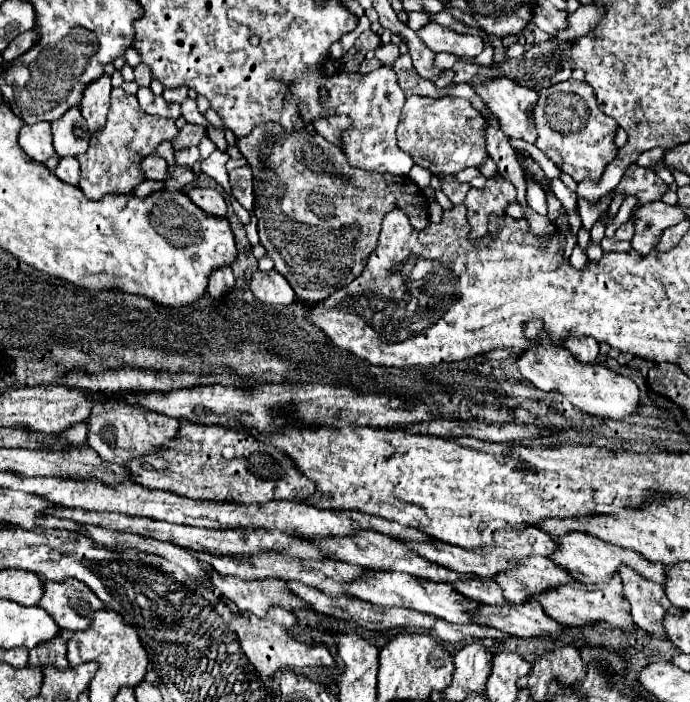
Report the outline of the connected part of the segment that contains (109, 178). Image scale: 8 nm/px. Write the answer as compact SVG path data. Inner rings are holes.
M114 88L106 126L90 138L88 150L76 156L82 172L78 188L88 200L100 200L106 194L130 194L142 180L146 180L140 168L142 158L146 158L146 154L154 154L160 142L172 142L176 134L178 128L172 118L146 114L140 110L136 96L126 94L122 88Z

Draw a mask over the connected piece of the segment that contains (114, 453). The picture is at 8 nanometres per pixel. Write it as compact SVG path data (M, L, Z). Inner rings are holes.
M112 400L94 404L84 424L88 426L88 444L98 452L102 460L114 464L126 464L128 458L140 458L142 454L152 454L154 450L174 440L178 430L178 420L170 416L146 410L142 406Z

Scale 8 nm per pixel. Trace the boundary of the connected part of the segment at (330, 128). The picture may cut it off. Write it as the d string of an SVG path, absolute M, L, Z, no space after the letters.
M326 116L326 118L316 118L312 122L314 130L326 138L332 144L340 144L340 134L342 130L350 128L350 118L348 116Z

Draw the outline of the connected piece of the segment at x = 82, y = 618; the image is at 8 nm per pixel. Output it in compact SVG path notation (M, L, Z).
M68 578L62 582L54 580L42 580L44 592L38 602L40 608L44 608L54 622L70 632L86 630L94 612L104 608L104 604L98 600L98 596L80 580Z

